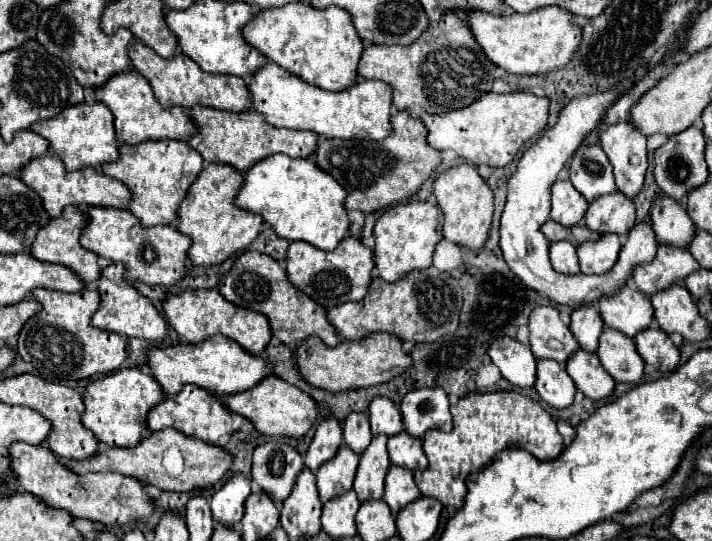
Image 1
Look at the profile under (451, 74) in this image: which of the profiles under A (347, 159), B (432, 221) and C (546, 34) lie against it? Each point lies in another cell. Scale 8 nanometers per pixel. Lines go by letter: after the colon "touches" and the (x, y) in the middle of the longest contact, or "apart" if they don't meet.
A: touches (402, 110)
B: apart
C: touches (476, 42)

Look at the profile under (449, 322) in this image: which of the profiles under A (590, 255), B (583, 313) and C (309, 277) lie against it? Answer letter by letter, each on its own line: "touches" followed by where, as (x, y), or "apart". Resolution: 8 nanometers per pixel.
A: apart
B: apart
C: touches (353, 301)

